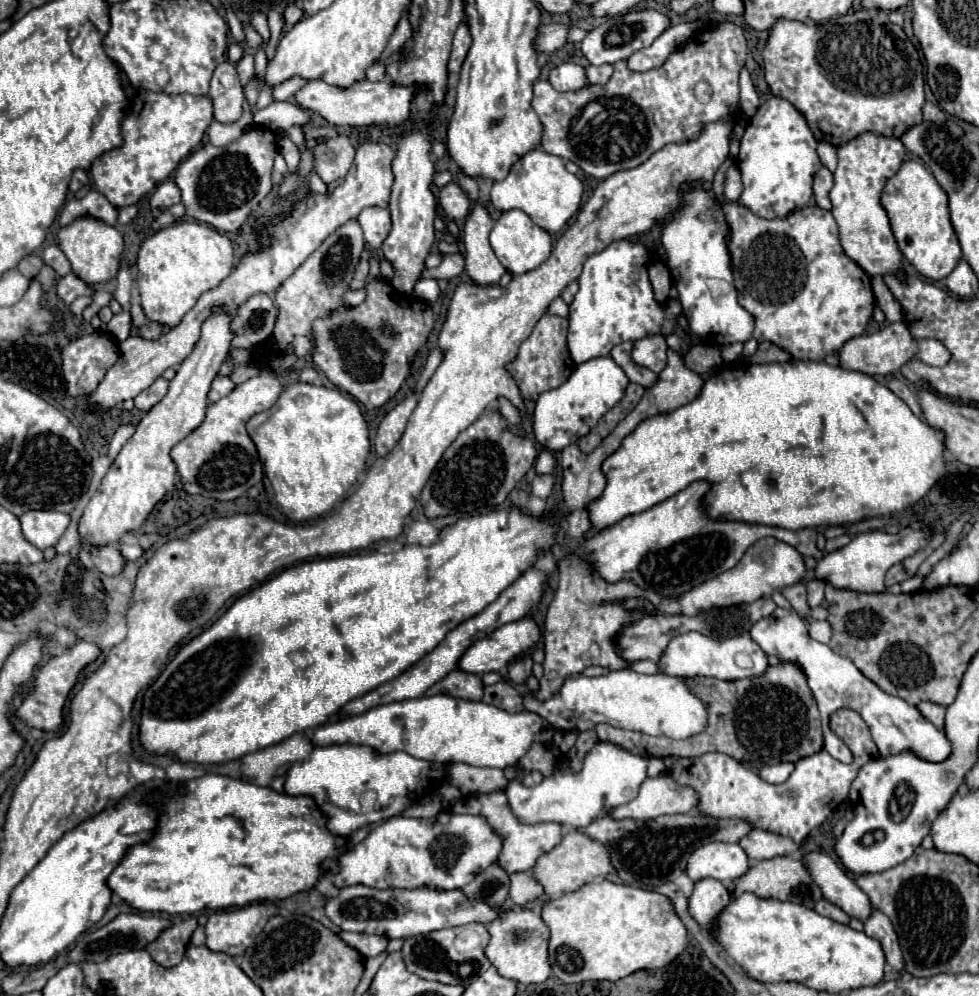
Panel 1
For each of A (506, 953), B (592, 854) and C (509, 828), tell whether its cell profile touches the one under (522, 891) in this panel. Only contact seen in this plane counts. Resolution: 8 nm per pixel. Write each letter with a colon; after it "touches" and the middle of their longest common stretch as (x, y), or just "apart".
A: touches (521, 907)
B: touches (539, 882)
C: touches (520, 871)

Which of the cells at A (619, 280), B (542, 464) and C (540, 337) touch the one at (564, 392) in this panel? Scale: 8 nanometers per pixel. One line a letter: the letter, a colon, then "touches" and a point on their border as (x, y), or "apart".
A: touches (593, 358)
B: touches (550, 451)
C: touches (559, 386)

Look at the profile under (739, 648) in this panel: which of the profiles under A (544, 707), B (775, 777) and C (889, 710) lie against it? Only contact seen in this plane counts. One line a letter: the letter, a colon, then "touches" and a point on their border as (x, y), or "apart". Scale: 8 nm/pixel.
A: touches (673, 675)
B: apart
C: touches (758, 645)

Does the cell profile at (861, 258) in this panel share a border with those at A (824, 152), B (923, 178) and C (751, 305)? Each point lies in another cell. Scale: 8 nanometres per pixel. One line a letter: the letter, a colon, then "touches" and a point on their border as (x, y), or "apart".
A: touches (836, 159)
B: touches (887, 212)
C: touches (843, 249)

